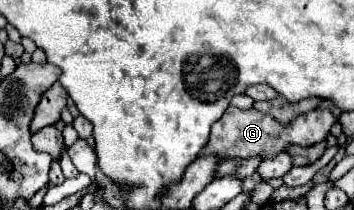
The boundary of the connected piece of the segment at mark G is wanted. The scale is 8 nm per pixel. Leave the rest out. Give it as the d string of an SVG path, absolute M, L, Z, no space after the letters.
M229 105L227 111L223 113L223 117L213 123L211 137L199 155L215 155L219 159L259 157L261 161L265 161L265 159L273 159L279 153L287 151L291 145L311 147L311 145L323 141L329 135L329 129L333 123L335 123L335 117L329 109L311 109L311 111L295 117L289 125L279 125L279 122L267 113L259 113L255 109L243 111L243 109Z

